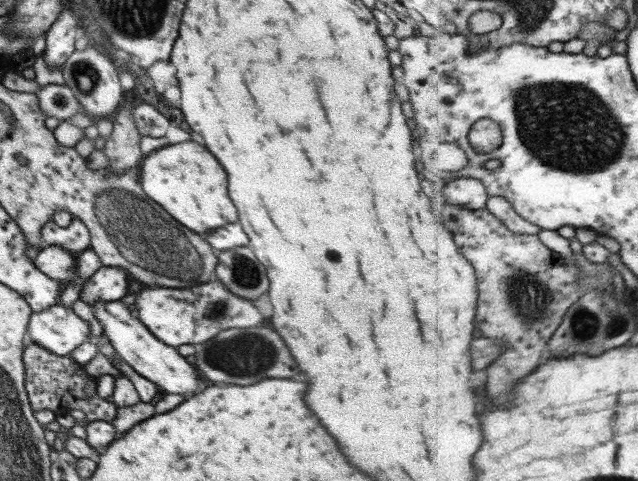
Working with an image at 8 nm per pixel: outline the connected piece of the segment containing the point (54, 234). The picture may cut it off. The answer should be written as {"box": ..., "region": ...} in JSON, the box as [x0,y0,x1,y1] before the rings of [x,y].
{"box":[40,217,90,251],"region":[[[72,217],[67,227],[59,227],[53,221],[47,221],[41,227],[40,238],[48,245],[58,244],[68,251],[84,251],[90,245],[87,227],[77,217]]]}

